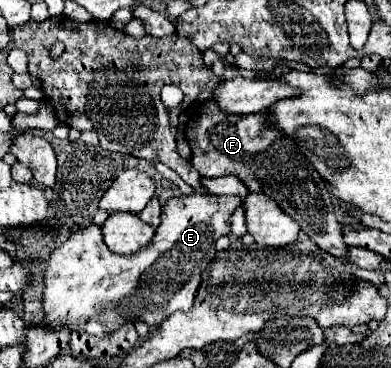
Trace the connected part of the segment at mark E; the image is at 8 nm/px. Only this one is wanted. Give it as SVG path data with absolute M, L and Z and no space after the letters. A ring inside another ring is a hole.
M199 192L193 196L171 198L161 204L161 224L155 240L135 256L119 256L109 252L103 242L101 226L97 224L89 224L87 228L73 232L59 248L51 252L49 260L45 262L41 324L51 328L51 332L83 330L91 336L105 338L127 322L145 322L151 330L155 330L173 312L189 312L201 286L201 274L215 256L215 242L217 238L229 234L231 214L237 206L241 206L241 198L237 196L221 196L221 202Z

